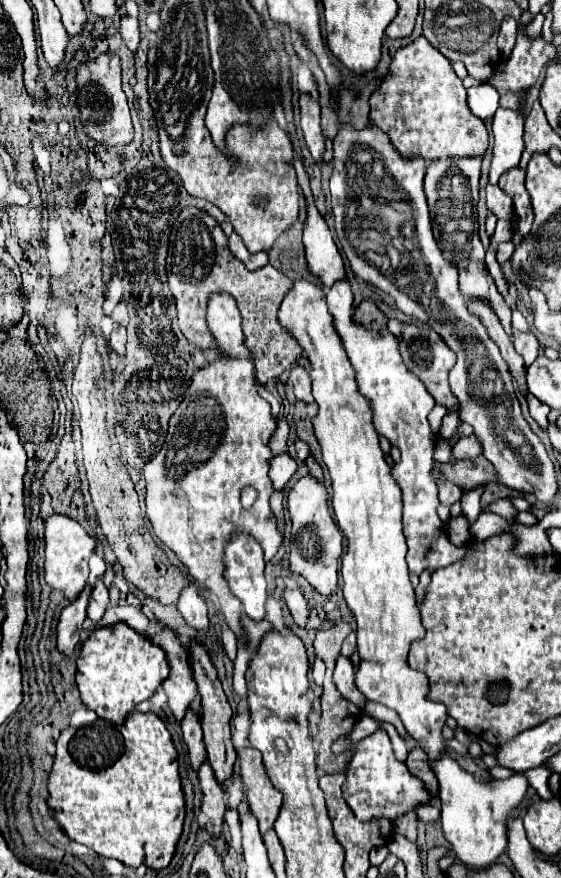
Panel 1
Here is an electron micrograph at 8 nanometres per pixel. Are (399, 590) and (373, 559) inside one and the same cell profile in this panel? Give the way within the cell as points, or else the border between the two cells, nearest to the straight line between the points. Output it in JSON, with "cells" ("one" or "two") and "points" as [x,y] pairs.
{"cells":"one","points":[[384,578]]}

